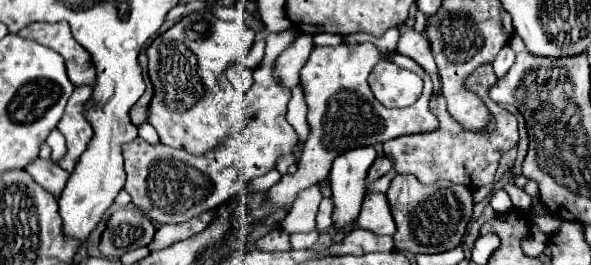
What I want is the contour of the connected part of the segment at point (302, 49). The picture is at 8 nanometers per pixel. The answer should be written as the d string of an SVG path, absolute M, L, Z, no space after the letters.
M299 34L297 40L293 40L293 44L285 52L281 52L281 56L277 56L277 60L273 62L273 78L289 90L297 86L299 70L309 58L311 48L313 48L313 36Z

